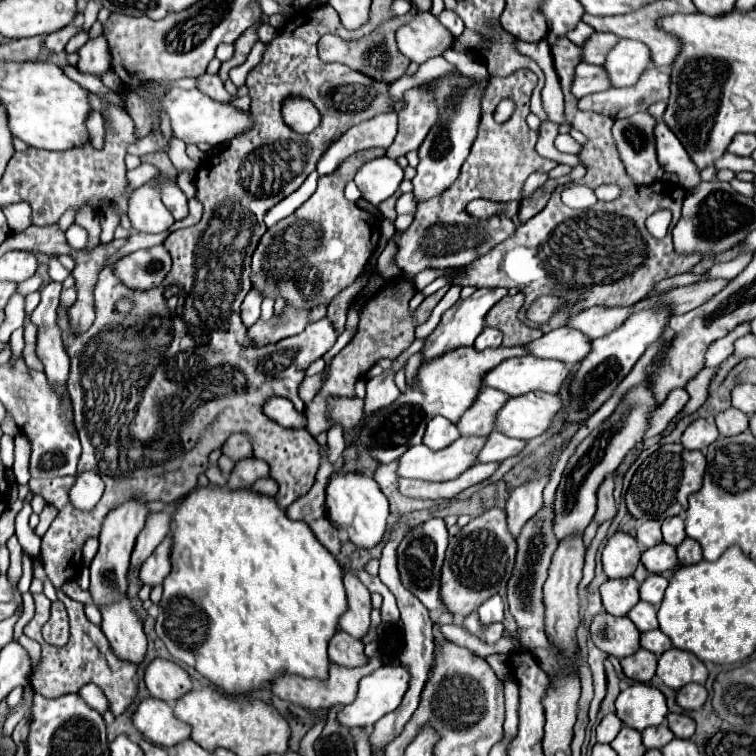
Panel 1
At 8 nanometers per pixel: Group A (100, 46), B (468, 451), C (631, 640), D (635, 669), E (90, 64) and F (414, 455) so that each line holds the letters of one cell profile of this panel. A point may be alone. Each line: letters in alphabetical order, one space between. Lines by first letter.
A E
B F
C
D

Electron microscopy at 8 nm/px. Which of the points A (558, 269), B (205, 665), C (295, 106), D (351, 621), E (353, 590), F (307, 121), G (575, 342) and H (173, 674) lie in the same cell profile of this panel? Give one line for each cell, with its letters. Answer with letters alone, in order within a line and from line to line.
A
B
C F
D E
G
H

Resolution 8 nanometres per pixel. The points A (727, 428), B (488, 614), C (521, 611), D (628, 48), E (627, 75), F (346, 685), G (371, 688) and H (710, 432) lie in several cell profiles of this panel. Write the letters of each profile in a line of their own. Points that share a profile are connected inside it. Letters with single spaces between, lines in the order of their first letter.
A
B
C
D E
F
G
H

